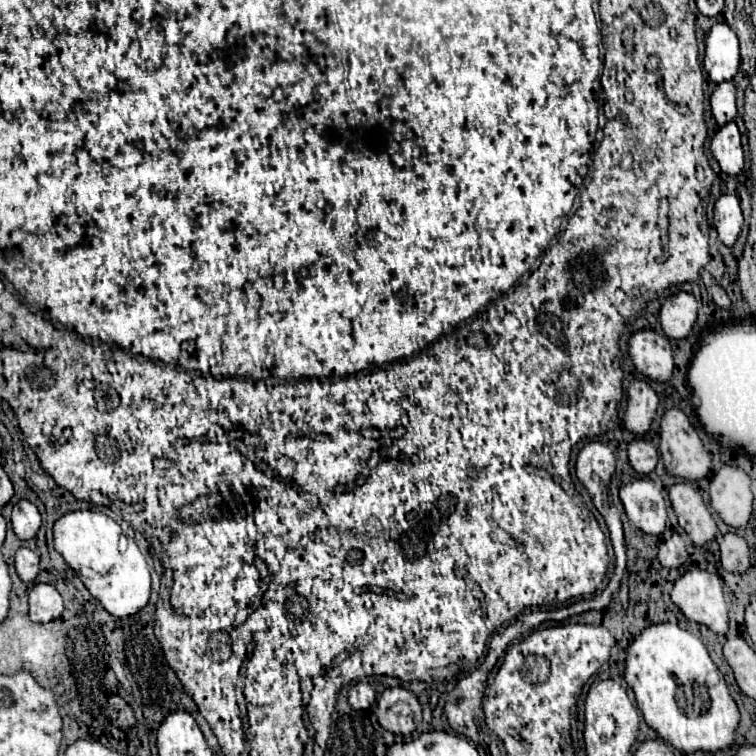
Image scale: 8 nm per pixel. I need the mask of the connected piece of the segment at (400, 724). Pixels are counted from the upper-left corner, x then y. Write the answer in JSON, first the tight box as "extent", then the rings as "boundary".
{"extent":[375,688,421,736],"boundary":[[[387,688],[377,700],[375,716],[385,730],[407,736],[421,724],[421,706],[413,692],[405,688]]]}

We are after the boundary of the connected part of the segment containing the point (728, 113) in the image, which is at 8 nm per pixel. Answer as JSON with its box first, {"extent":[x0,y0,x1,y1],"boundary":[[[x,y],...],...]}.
{"extent":[711,82,737,126],"boundary":[[[733,82],[719,84],[715,92],[711,94],[711,110],[719,126],[725,126],[727,122],[733,122],[737,116],[737,106],[735,106],[735,86]]]}

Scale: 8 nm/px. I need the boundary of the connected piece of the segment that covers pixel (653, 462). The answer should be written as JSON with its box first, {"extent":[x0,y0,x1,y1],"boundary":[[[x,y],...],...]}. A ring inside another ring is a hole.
{"extent":[627,440,657,474],"boundary":[[[633,440],[627,448],[627,454],[637,474],[651,474],[657,466],[657,450],[647,440]]]}

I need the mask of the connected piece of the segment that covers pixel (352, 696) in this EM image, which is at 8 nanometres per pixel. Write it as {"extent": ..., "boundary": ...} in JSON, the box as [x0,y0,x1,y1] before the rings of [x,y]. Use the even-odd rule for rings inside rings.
{"extent":[349,682,377,710],"boundary":[[[359,682],[359,684],[355,684],[355,686],[349,688],[349,704],[351,704],[351,708],[355,708],[355,710],[365,710],[365,708],[369,708],[375,700],[377,700],[375,690],[373,690],[369,684],[365,684],[365,682]]]}

